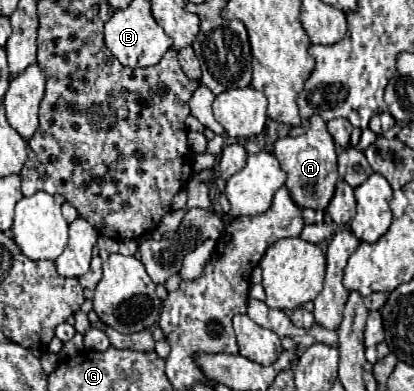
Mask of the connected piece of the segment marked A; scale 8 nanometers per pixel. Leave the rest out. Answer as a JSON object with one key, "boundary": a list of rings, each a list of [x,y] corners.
{"boundary":[[[313,116],[309,118],[309,130],[301,136],[285,136],[275,142],[273,154],[277,156],[281,168],[287,174],[285,186],[289,188],[295,204],[299,208],[315,208],[315,210],[325,210],[329,200],[333,198],[335,184],[339,180],[337,174],[337,154],[335,154],[335,142],[331,134],[327,132],[327,124],[319,118]]]}

